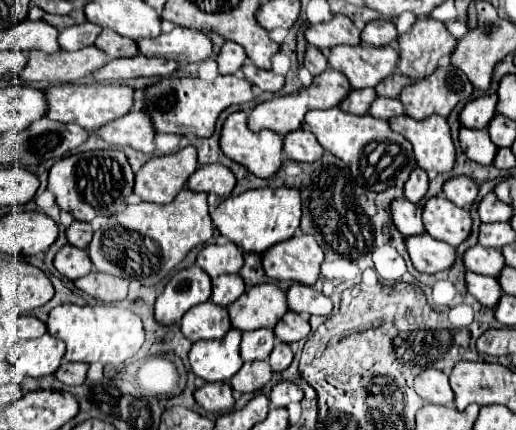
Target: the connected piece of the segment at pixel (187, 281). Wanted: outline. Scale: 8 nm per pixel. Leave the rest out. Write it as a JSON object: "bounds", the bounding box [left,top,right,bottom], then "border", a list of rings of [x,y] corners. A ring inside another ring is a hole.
{"bounds":[154,265,212,327],"border":[[[198,265],[178,271],[158,295],[154,305],[154,317],[160,325],[168,327],[182,319],[182,315],[198,303],[208,301],[212,295],[212,285],[208,273]]]}

